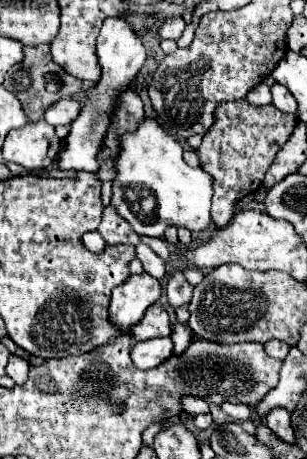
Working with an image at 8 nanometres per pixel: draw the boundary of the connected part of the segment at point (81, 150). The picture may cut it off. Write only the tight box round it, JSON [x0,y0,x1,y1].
[59,17,145,171]

